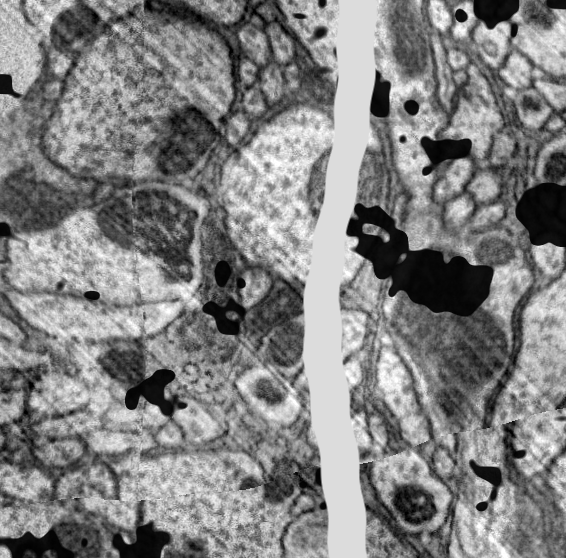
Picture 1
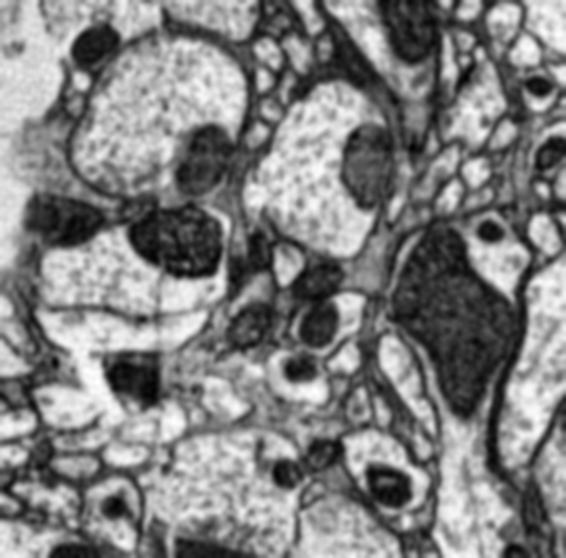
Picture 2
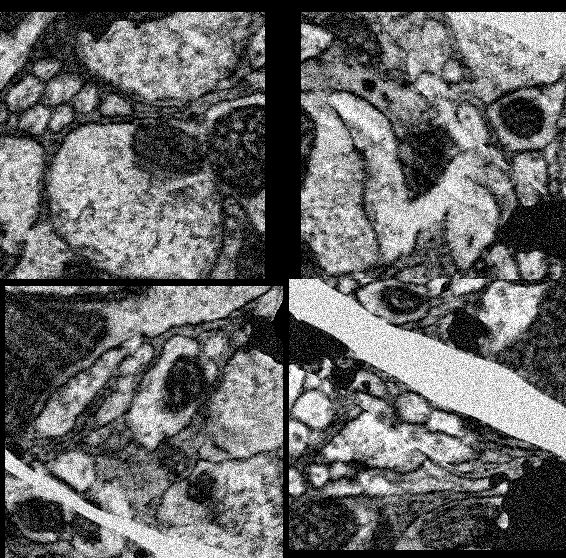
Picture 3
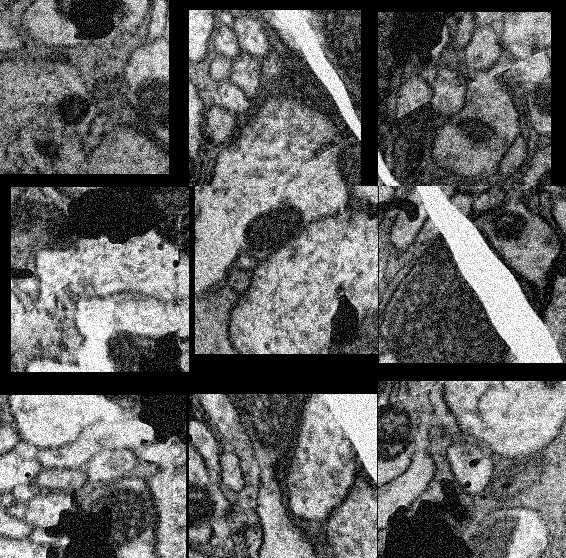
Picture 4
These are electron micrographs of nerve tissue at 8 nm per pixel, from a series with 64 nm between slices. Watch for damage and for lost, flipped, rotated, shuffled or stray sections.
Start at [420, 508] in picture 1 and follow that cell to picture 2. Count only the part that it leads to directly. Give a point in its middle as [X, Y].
[381, 466]

